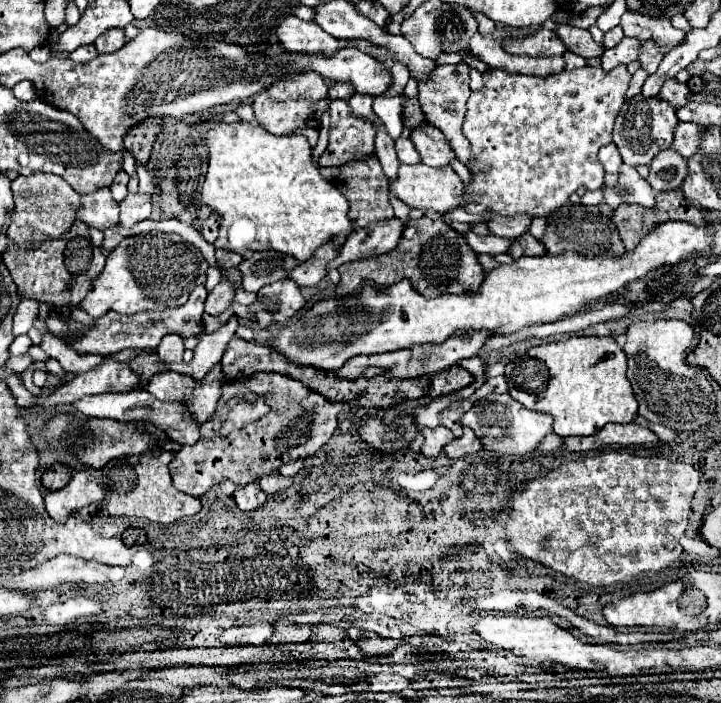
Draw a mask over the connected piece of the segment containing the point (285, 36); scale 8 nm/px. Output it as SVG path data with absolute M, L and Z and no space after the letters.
M285 17L275 29L279 41L289 51L307 51L307 53L319 53L333 55L337 49L341 49L345 43L329 33L325 33L317 23L303 21L299 17Z

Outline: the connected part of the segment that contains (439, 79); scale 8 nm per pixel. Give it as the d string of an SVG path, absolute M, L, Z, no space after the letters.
M466 63L437 66L429 73L429 77L423 79L419 85L419 103L421 103L421 109L425 113L427 123L441 129L441 133L445 135L445 139L449 141L451 149L455 151L455 155L461 163L469 163L473 159L473 155L469 151L469 141L461 133L461 125L463 125L465 109L467 109L465 103L467 103L469 93L471 93L471 89L469 89L470 69L471 67Z

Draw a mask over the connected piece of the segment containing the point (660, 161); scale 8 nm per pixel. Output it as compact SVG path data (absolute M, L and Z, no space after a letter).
M665 149L653 157L649 165L649 177L645 179L655 191L675 191L681 187L681 181L687 175L687 163L683 157L677 157L671 149Z

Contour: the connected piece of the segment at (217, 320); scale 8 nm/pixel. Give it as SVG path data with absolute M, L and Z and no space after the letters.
M229 307L227 311L223 311L221 315L217 315L217 317L213 317L213 315L203 315L203 321L201 321L201 329L203 329L203 333L213 333L213 331L217 331L217 329L221 329L225 323L227 323L227 319L233 315L233 309Z

